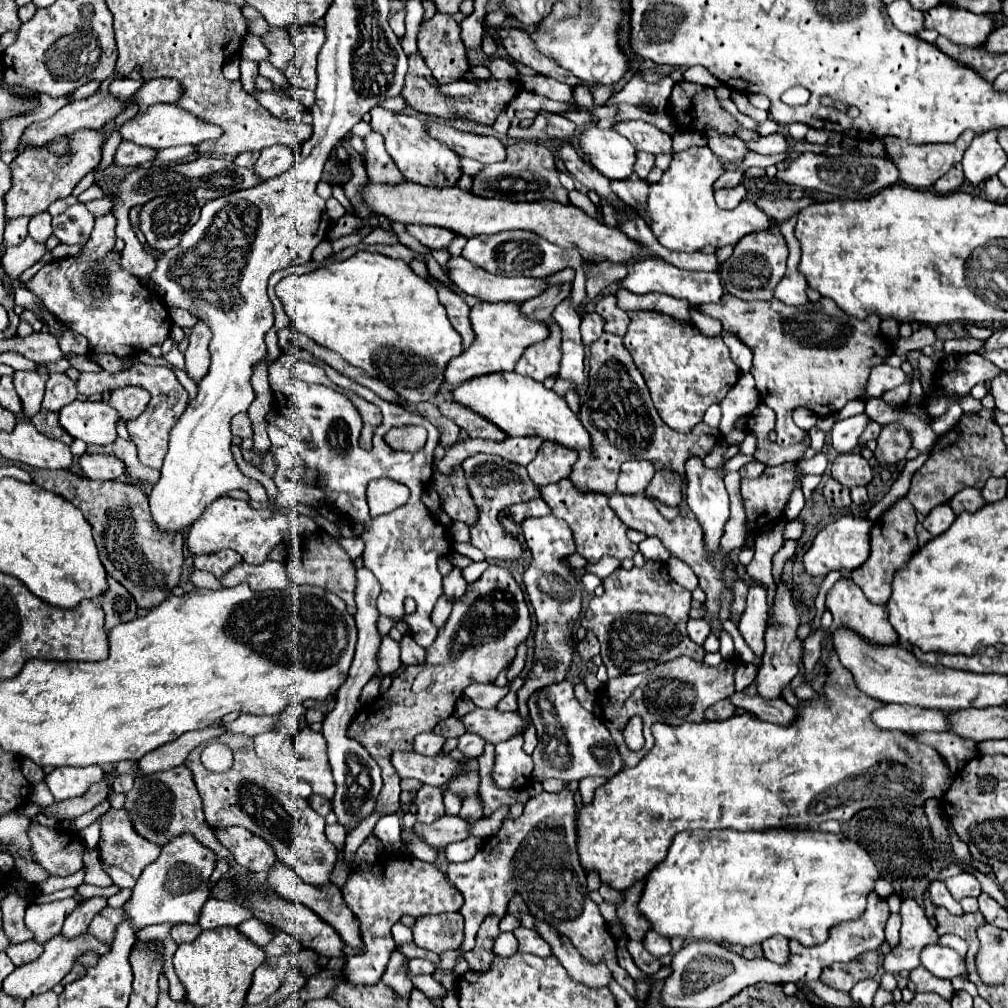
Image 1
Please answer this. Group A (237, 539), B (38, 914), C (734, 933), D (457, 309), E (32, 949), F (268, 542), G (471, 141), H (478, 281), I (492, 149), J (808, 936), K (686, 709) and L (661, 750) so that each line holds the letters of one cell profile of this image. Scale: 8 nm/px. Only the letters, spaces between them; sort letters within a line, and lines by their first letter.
A F
B
C J
D
E
G I
H
K
L

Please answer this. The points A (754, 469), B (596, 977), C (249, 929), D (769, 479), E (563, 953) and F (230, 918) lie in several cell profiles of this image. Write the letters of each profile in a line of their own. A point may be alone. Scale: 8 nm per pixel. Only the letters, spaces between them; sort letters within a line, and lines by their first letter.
A
B E
C
D
F

